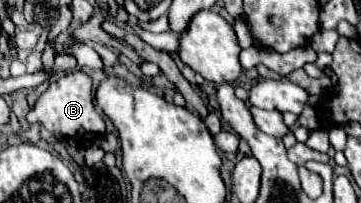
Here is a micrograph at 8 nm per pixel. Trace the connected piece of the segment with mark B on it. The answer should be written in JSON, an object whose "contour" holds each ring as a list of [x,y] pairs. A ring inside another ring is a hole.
{"contour":[[[84,70],[68,72],[54,82],[50,82],[48,90],[38,98],[36,106],[30,110],[30,122],[42,124],[52,134],[62,134],[68,138],[82,138],[86,132],[104,134],[104,120],[94,108],[94,96],[92,96],[92,78]]]}

